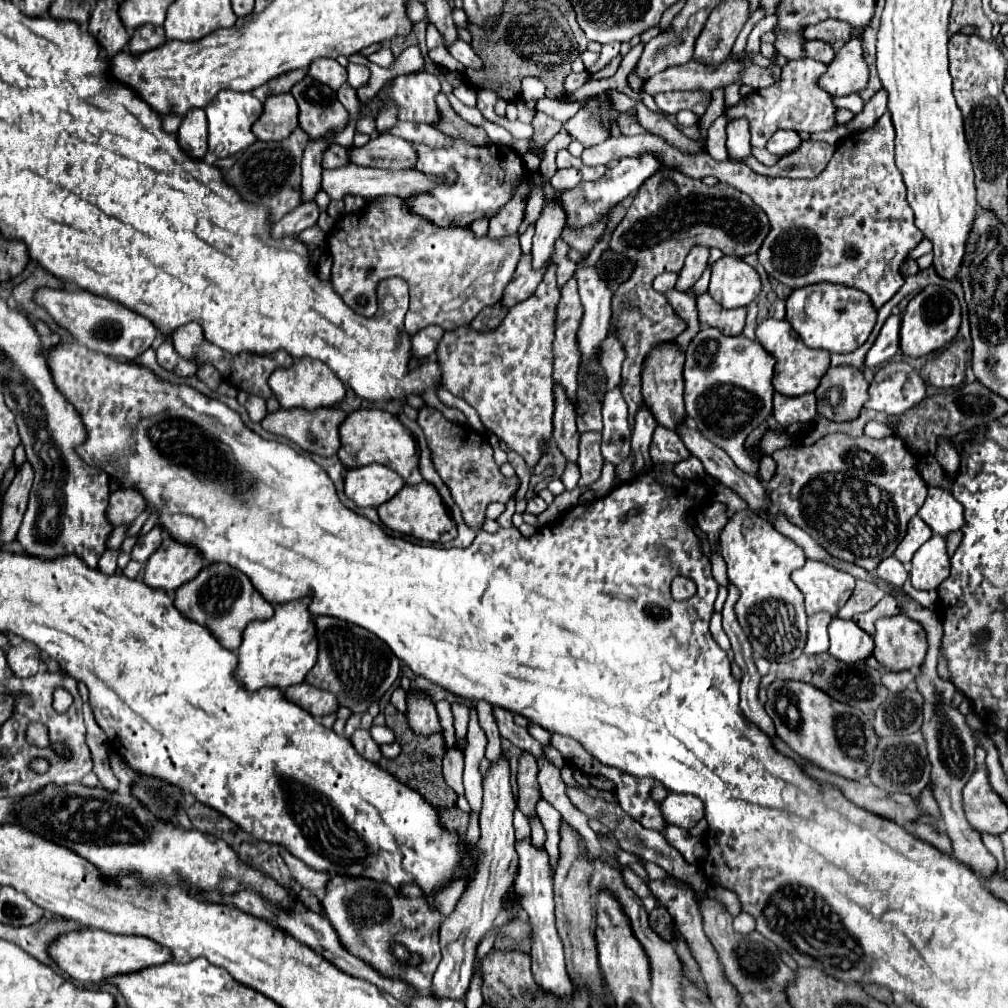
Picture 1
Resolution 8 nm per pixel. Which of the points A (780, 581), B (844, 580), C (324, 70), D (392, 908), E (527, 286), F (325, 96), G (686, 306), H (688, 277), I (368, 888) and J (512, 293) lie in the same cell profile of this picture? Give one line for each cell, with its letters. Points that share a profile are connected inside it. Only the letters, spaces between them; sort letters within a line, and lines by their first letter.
A
B
C
D I
E J
F
G
H

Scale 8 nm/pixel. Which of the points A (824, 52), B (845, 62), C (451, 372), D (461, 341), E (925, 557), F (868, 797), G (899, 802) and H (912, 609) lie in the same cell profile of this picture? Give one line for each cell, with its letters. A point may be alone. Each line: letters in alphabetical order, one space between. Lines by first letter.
A
B
C D
E
F G
H

